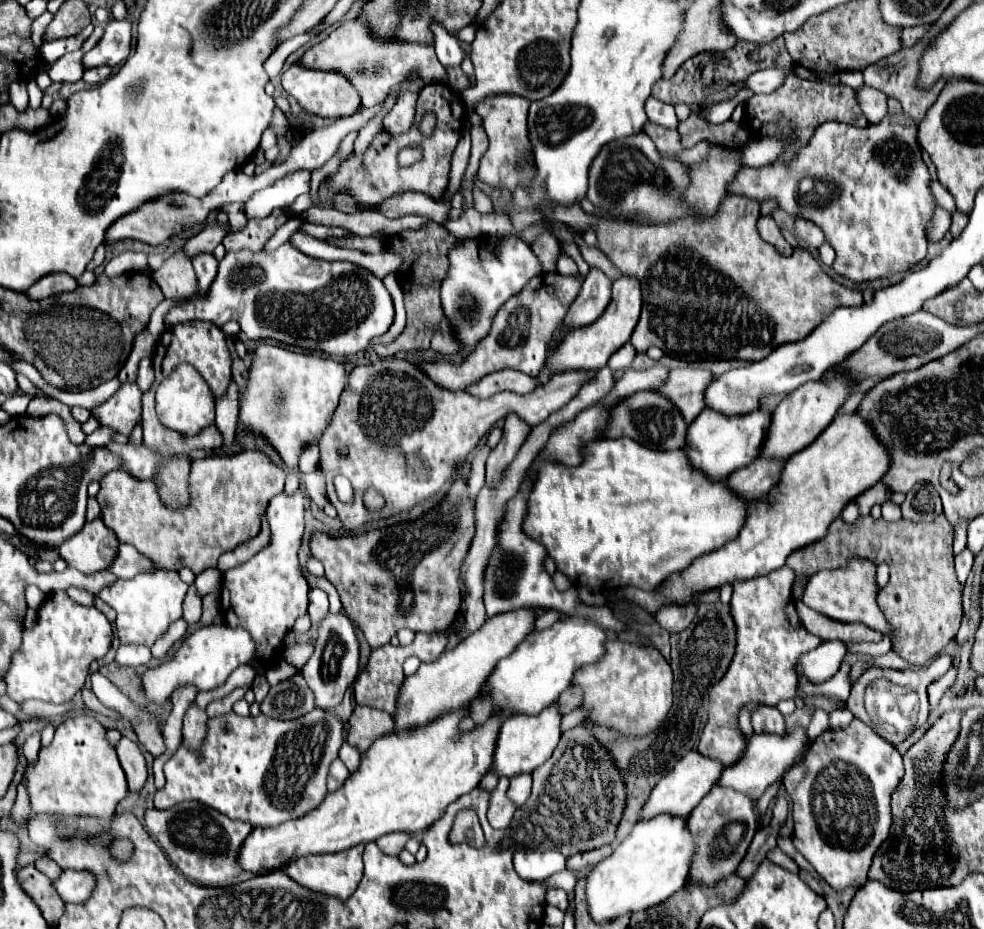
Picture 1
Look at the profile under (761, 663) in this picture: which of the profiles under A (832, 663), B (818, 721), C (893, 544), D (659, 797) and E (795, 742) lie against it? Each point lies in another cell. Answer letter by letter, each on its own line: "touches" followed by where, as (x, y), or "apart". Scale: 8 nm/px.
A: touches (800, 656)
B: apart
C: touches (793, 581)
D: touches (712, 757)
E: touches (741, 757)

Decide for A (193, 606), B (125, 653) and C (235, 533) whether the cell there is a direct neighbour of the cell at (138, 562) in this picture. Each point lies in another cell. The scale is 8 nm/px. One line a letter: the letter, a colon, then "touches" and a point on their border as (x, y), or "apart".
A: apart
B: apart
C: touches (141, 553)

